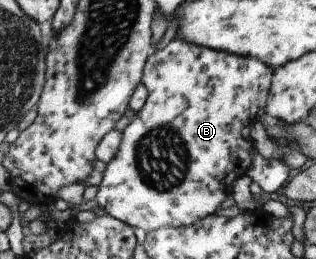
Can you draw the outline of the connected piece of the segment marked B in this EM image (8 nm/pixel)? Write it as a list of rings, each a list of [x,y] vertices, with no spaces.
[[[175,37],[165,48],[154,51],[147,59],[144,66],[141,83],[146,86],[147,100],[143,108],[133,116],[131,122],[125,126],[121,133],[121,144],[115,158],[106,164],[101,184],[98,186],[97,202],[99,206],[108,212],[112,217],[118,218],[121,222],[126,222],[129,226],[143,228],[147,233],[161,227],[183,227],[197,224],[208,216],[215,215],[220,210],[223,202],[230,196],[233,188],[233,182],[246,174],[251,156],[253,156],[254,144],[251,139],[251,127],[256,119],[257,112],[261,107],[267,104],[269,88],[271,88],[271,79],[273,71],[270,66],[261,62],[258,58],[250,56],[237,56],[221,50],[213,50],[202,46],[195,46],[179,40]]]

